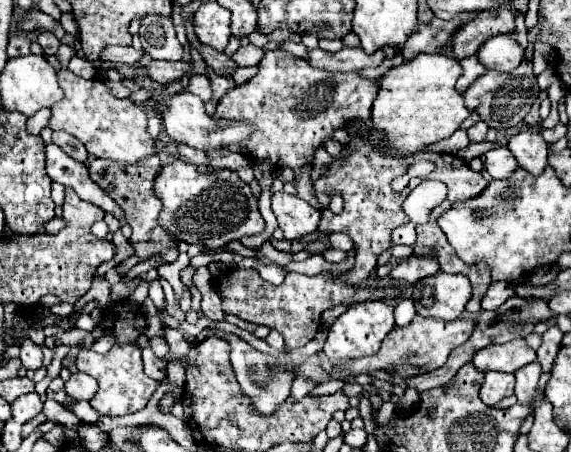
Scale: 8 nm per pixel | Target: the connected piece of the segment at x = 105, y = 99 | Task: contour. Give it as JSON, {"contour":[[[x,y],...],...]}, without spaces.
{"contour":[[[61,69],[57,73],[59,85],[63,89],[63,99],[57,101],[51,111],[49,127],[53,131],[61,129],[77,137],[93,157],[115,159],[125,163],[135,163],[157,149],[151,145],[151,137],[147,135],[147,113],[135,105],[131,99],[119,99],[111,93],[111,89],[101,79],[83,79],[73,75],[69,69]]]}

